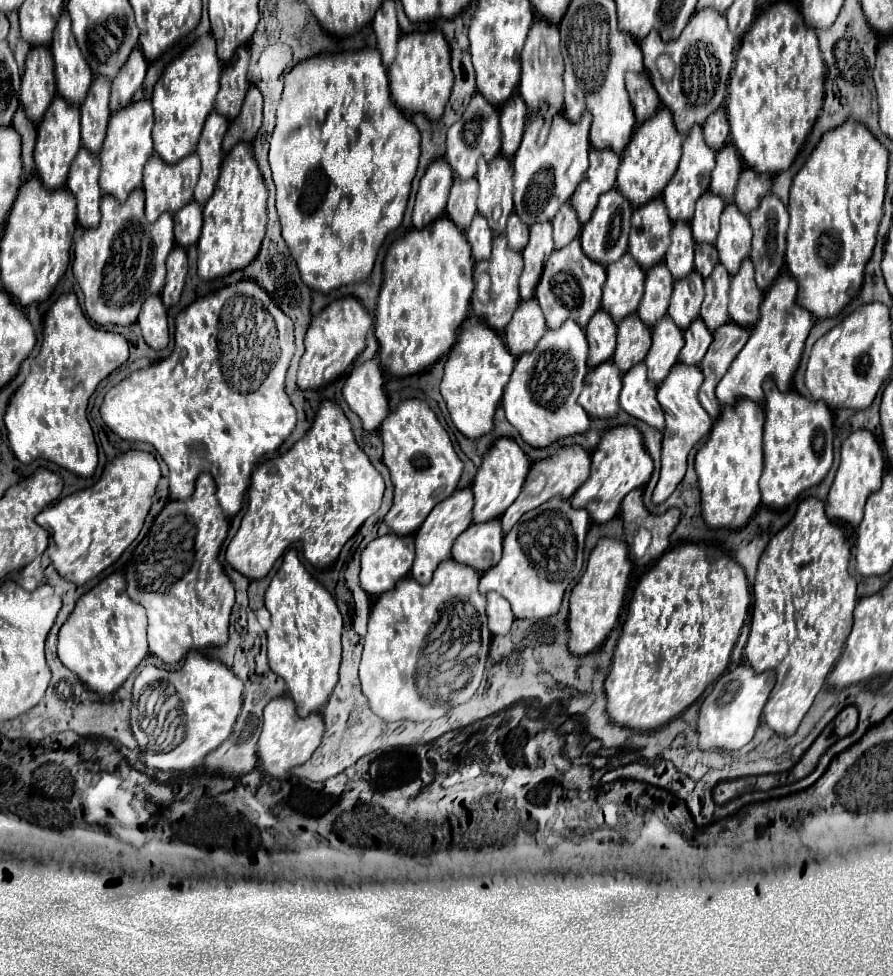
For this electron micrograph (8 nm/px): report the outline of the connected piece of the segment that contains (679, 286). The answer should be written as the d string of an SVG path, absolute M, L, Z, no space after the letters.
M692 271L688 277L676 281L672 301L668 307L668 315L680 329L686 329L698 317L702 299L704 299L702 277L700 273Z

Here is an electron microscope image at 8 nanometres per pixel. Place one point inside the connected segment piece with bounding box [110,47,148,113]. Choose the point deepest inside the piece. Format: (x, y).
(131, 76)

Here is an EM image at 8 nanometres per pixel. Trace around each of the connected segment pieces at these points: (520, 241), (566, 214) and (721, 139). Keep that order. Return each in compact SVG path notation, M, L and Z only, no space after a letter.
M512 213L508 217L506 239L508 239L508 247L514 251L522 251L524 245L528 243L528 227L520 221L520 217L516 213Z
M564 203L560 207L556 217L552 219L552 225L554 225L554 243L556 243L556 249L562 249L574 237L578 237L580 235L580 227L582 227L578 217L576 217L576 211L572 209L570 203Z
M724 107L716 109L716 113L712 113L712 117L708 117L708 121L702 125L702 129L704 129L704 141L708 145L712 145L714 149L722 149L728 141L726 109Z

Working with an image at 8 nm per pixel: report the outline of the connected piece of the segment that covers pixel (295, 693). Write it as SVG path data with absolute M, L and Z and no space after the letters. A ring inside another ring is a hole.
M294 549L286 551L282 557L282 565L274 575L268 591L266 591L266 609L270 611L272 625L266 631L268 637L268 661L270 669L282 677L288 685L288 693L296 703L296 711L300 717L306 717L318 711L330 697L336 681L338 681L338 667L340 667L340 637L342 637L342 615L340 609L330 595L330 591L320 585L300 563L298 553Z

